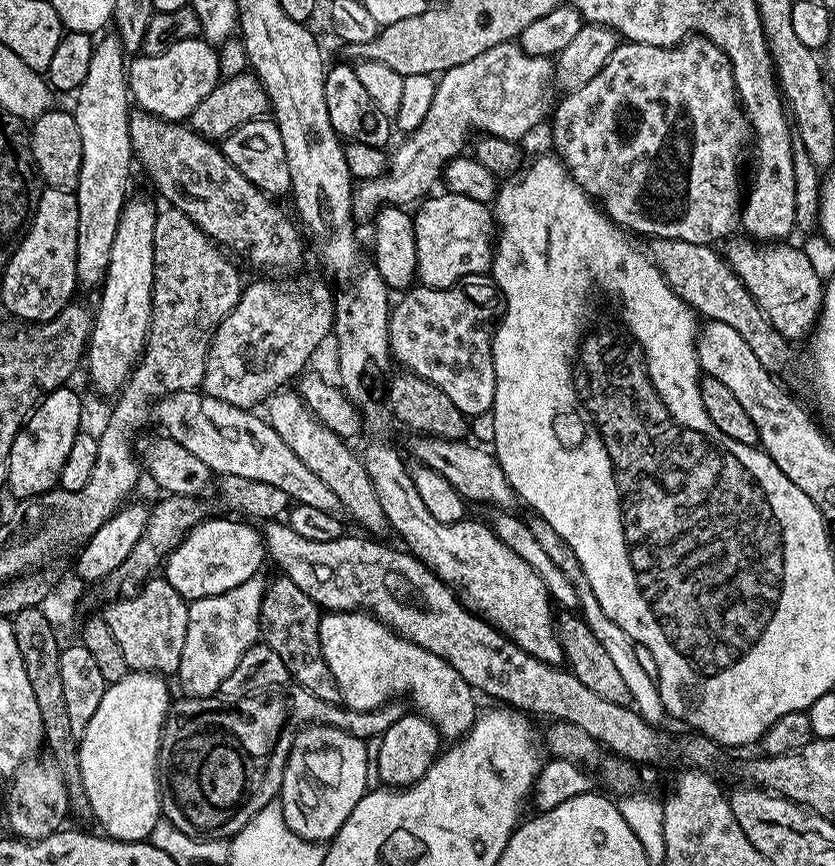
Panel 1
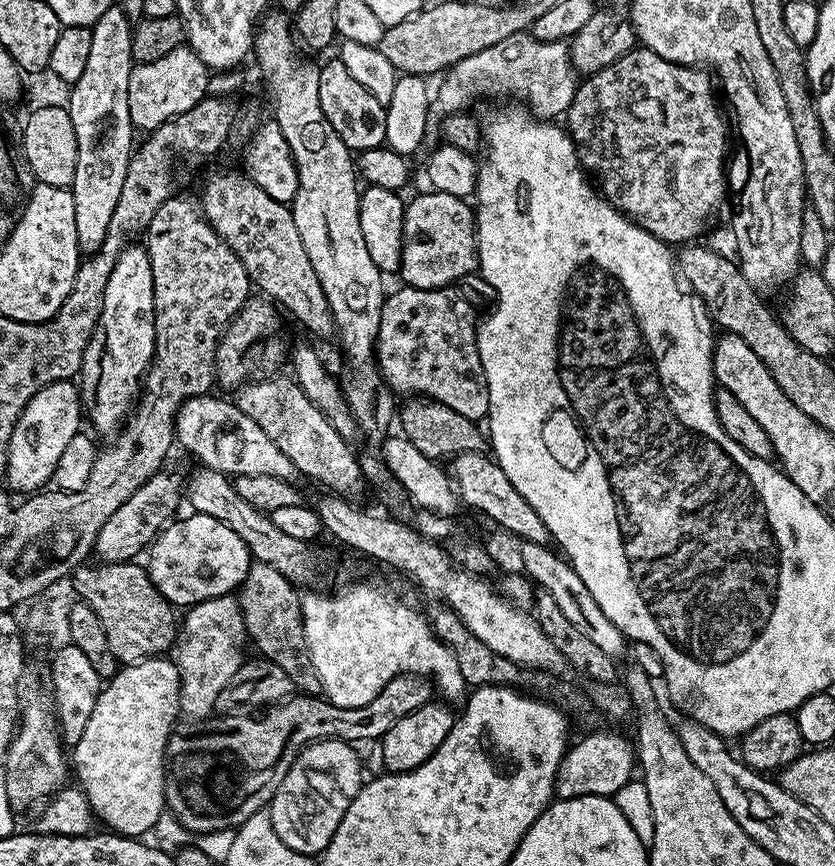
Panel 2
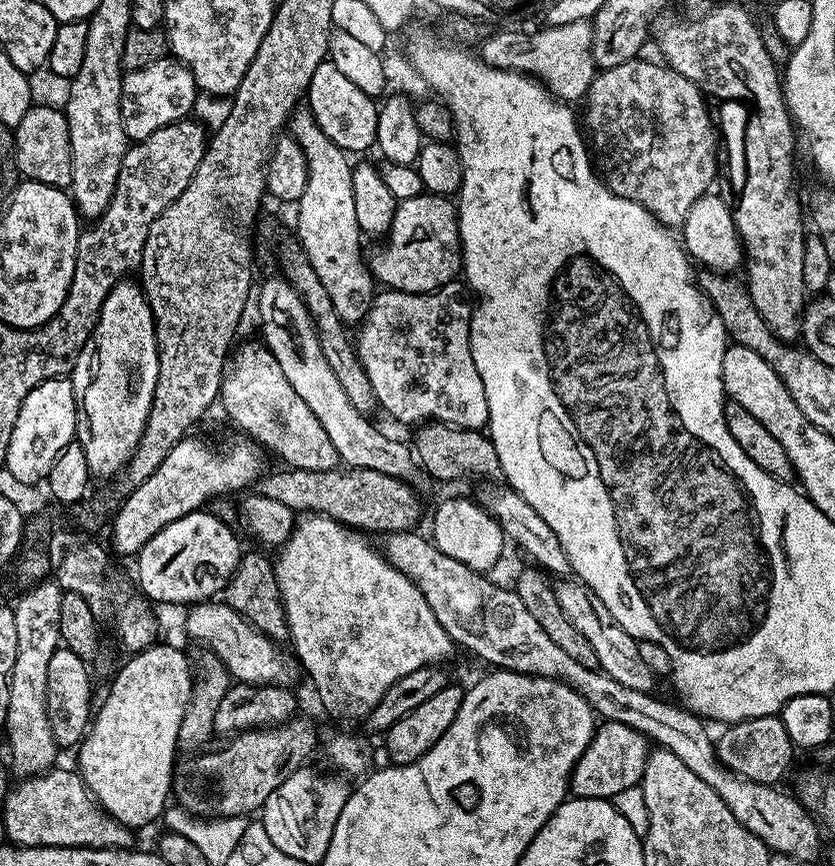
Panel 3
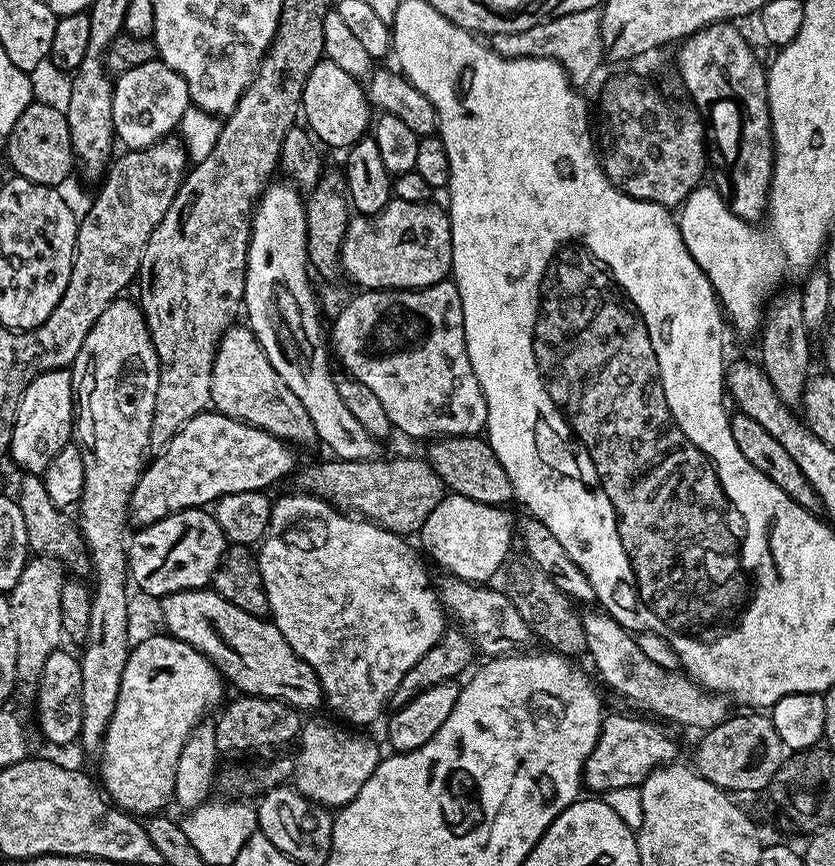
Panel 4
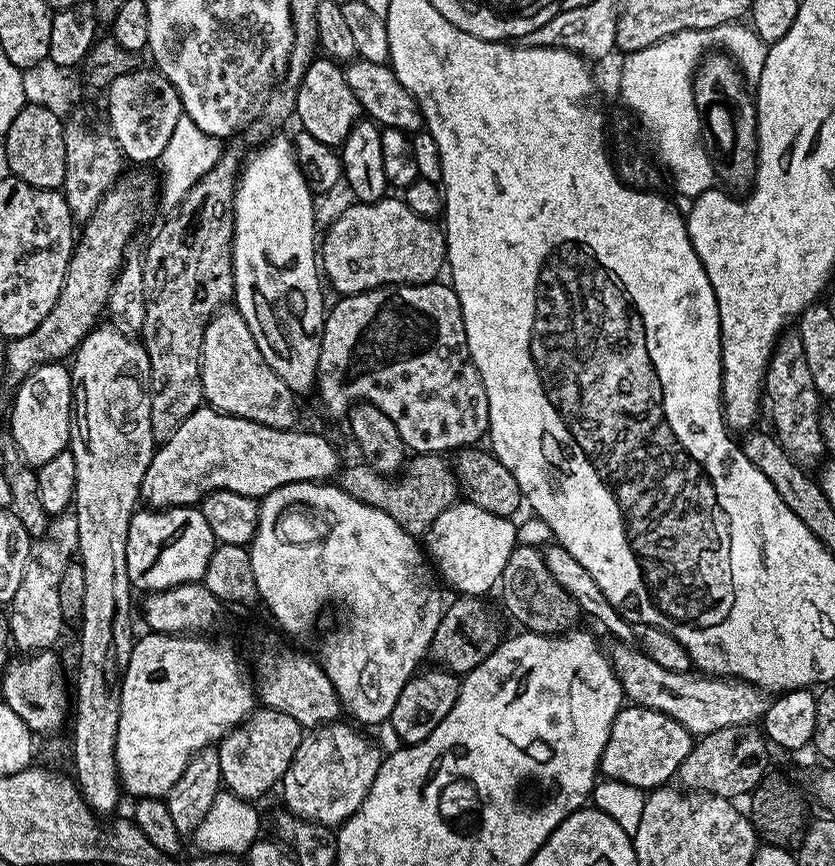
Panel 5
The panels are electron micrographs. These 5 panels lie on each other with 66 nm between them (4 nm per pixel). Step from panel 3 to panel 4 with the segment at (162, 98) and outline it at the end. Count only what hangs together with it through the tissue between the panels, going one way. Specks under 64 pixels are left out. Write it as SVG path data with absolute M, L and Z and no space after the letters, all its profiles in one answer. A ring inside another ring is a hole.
M159 58L146 62L142 66L134 66L134 70L119 73L112 86L112 109L114 110L114 130L117 141L121 145L124 143L125 149L135 150L148 148L162 139L171 137L179 129L180 119L183 118L189 105L186 82Z

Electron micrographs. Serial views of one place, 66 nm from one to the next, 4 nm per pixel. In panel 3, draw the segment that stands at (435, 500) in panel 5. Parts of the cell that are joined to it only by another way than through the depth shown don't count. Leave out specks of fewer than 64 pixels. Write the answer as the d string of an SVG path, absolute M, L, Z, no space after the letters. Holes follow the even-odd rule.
M341 466L330 470L302 470L301 468L285 467L284 472L272 472L260 477L254 488L259 495L271 498L273 502L282 502L282 506L290 506L297 514L319 514L331 516L354 530L365 530L367 533L410 532L417 527L420 520L420 500L416 497L413 486L407 480L399 480L390 474L382 474L369 468L349 468Z

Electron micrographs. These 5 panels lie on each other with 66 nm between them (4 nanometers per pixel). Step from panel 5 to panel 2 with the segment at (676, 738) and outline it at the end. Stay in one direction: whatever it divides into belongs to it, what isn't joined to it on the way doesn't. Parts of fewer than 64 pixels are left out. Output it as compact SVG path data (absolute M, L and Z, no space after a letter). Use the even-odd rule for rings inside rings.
M592 732L569 747L556 775L555 795L562 800L575 796L607 796L629 787L632 771L637 771L636 750L631 739L620 732Z

